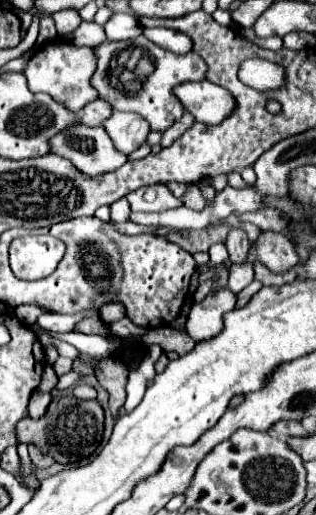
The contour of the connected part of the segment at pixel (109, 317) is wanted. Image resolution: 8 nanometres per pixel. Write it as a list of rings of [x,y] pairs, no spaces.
[[[109,303],[109,305],[103,305],[103,309],[101,309],[101,319],[105,319],[105,323],[113,323],[123,317],[125,317],[125,308],[123,305]]]

